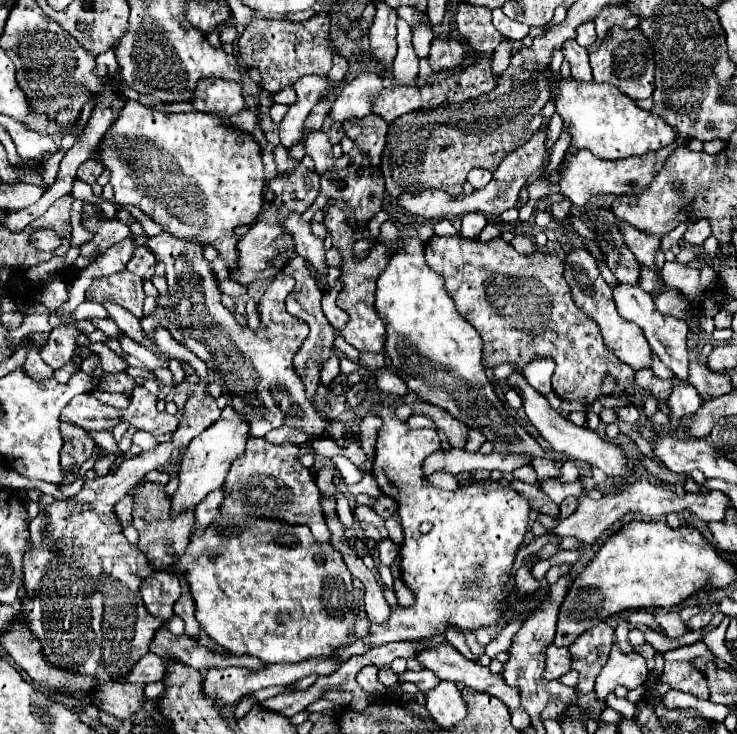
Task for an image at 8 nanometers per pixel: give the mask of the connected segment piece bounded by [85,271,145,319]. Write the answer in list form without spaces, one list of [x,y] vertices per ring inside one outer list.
[[[121,271],[117,275],[95,279],[85,297],[97,303],[103,303],[103,299],[111,299],[113,303],[131,311],[135,317],[143,317],[143,279],[131,271]]]

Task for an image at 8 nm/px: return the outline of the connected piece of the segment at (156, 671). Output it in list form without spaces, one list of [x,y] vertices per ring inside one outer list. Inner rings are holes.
[[[147,653],[131,671],[131,675],[127,677],[129,683],[155,683],[161,681],[163,675],[167,675],[167,665],[165,661],[155,655],[155,653]]]

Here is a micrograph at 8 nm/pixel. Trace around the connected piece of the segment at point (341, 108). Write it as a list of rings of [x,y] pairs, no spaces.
[[[361,73],[337,93],[329,117],[335,123],[361,119],[371,113],[371,103],[383,89],[383,79],[375,73]]]

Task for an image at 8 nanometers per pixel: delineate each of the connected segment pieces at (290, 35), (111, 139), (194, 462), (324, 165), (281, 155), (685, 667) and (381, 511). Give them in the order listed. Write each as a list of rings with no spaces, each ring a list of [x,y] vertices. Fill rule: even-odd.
[[[323,7],[319,13],[315,13],[311,19],[301,21],[301,23],[291,23],[285,19],[263,19],[263,17],[255,17],[249,21],[249,25],[245,27],[243,35],[239,37],[239,57],[249,65],[259,69],[261,77],[263,77],[263,87],[271,93],[279,93],[281,89],[293,85],[299,77],[303,75],[321,75],[325,77],[331,69],[331,41],[329,41],[329,9]]]
[[[127,101],[115,123],[95,147],[93,159],[99,161],[109,173],[109,183],[115,191],[113,203],[117,207],[139,207],[149,219],[159,223],[163,231],[175,235],[177,239],[191,239],[201,247],[211,245],[217,249],[219,257],[225,259],[227,271],[237,269],[239,239],[235,237],[235,229],[241,225],[251,225],[257,219],[265,191],[261,147],[253,137],[249,139],[245,131],[233,129],[217,115],[199,111],[167,113],[145,107],[139,101]]]
[[[225,405],[219,421],[215,421],[209,429],[205,429],[199,437],[195,437],[187,445],[187,451],[183,455],[183,461],[181,461],[181,471],[179,471],[179,489],[173,495],[173,515],[181,513],[183,509],[193,509],[213,489],[217,489],[225,483],[225,477],[231,469],[231,463],[239,455],[243,455],[247,439],[249,439],[247,419],[243,419],[243,415],[239,415],[231,405]]]
[[[311,131],[305,139],[305,155],[309,155],[315,161],[315,169],[319,175],[323,175],[327,169],[333,167],[333,145],[329,143],[329,137],[323,131]]]
[[[281,145],[275,149],[275,161],[277,161],[277,171],[279,171],[281,175],[291,173],[291,171],[295,169],[295,165],[299,165],[299,161],[291,161],[291,157],[285,155],[285,151],[283,151]]]
[[[687,661],[665,663],[663,683],[667,683],[669,687],[673,687],[677,691],[691,693],[697,699],[707,699],[707,681],[705,681],[703,673],[699,673]]]
[[[379,495],[379,497],[375,499],[375,503],[371,505],[371,509],[373,509],[377,515],[381,515],[383,519],[389,519],[389,517],[397,511],[397,503],[395,503],[391,497],[387,497],[387,495]]]

